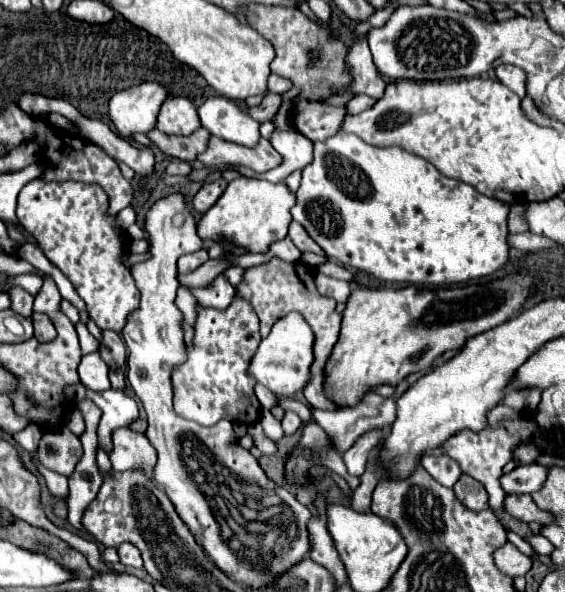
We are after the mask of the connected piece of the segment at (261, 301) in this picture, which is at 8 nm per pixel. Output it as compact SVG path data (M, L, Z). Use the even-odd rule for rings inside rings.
M273 256L265 264L247 268L242 282L239 286L235 286L235 290L237 290L237 296L245 298L253 306L255 314L259 316L260 334L263 338L269 334L271 324L275 324L283 314L289 314L293 310L299 312L309 322L309 326L313 328L313 334L315 334L315 346L313 346L315 360L313 360L313 378L309 378L309 386L305 386L303 396L315 408L335 410L335 406L329 400L325 400L325 396L323 396L323 366L339 338L341 314L335 312L333 298L321 296L317 292L315 274L303 262L285 262L277 256Z

